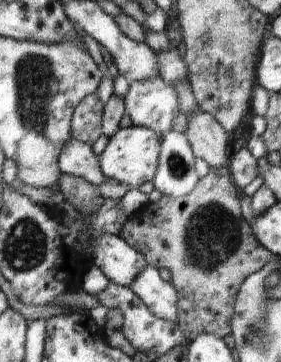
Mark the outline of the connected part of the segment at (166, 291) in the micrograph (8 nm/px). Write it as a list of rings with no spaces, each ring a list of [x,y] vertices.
[[[146,266],[129,288],[144,302],[144,305],[160,319],[176,322],[178,292],[170,282],[162,280],[158,269]]]

